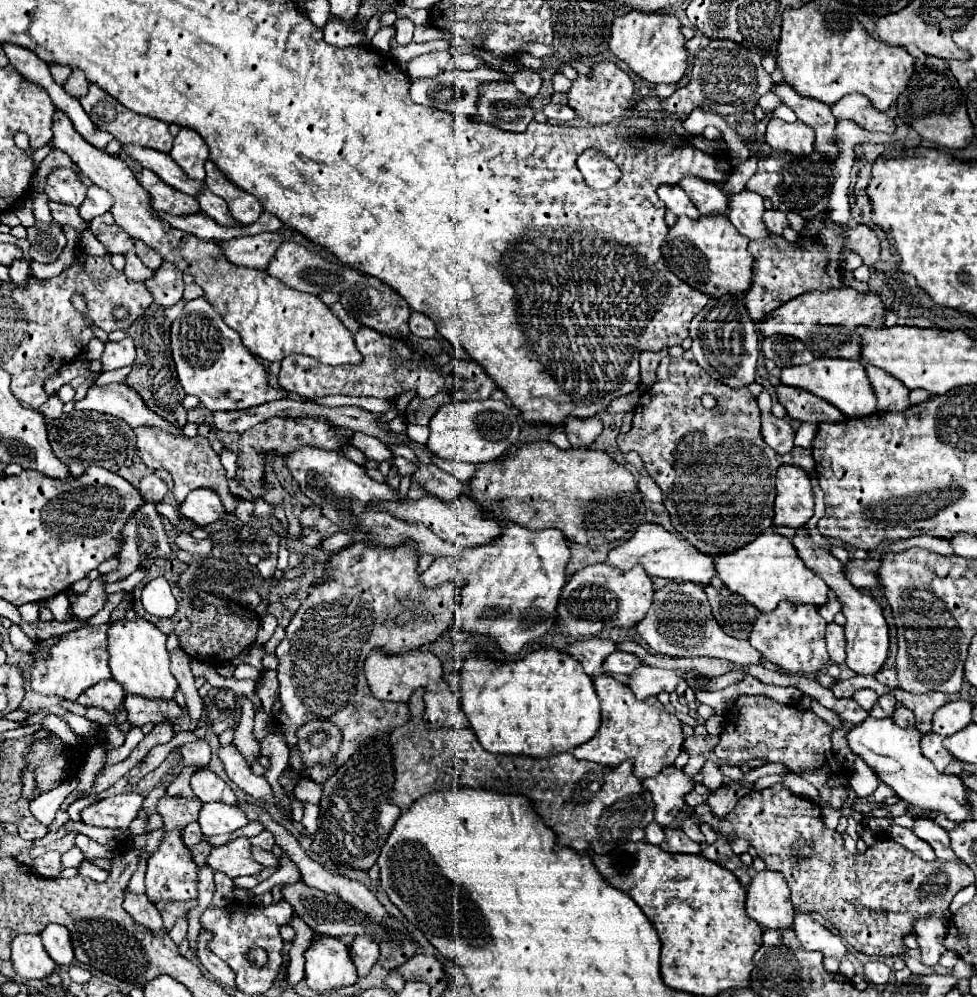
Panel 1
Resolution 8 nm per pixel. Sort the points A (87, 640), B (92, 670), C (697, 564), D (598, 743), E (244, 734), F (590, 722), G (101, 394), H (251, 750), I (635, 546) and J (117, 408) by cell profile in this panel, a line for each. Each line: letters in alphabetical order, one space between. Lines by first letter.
A B
C I
D
E H
F
G J

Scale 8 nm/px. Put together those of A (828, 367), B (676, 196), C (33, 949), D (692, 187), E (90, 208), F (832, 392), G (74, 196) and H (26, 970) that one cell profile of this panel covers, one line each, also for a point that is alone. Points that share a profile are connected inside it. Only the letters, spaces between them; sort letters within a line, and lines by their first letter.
A F
B
C H
D
E
G

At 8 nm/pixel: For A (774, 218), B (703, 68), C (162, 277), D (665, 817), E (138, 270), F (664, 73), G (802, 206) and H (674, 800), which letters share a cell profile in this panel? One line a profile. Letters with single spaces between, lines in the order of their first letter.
A
B
C
D H
E
F
G

